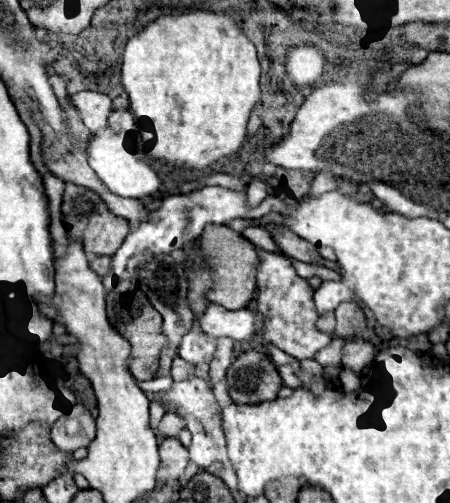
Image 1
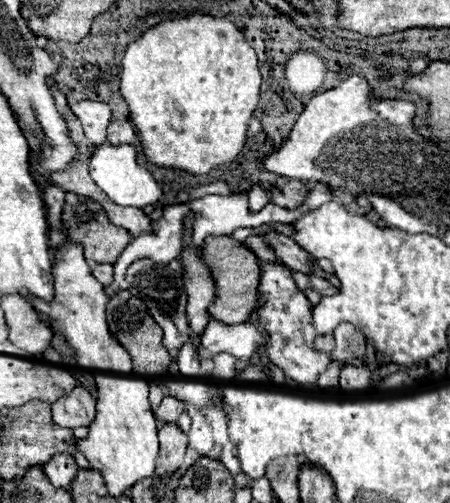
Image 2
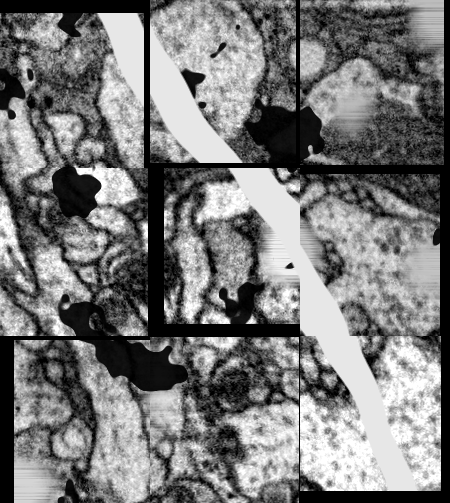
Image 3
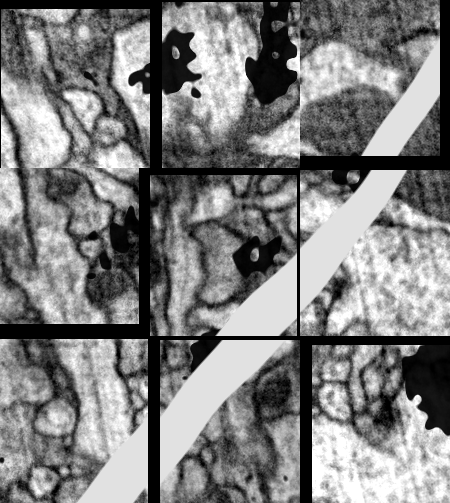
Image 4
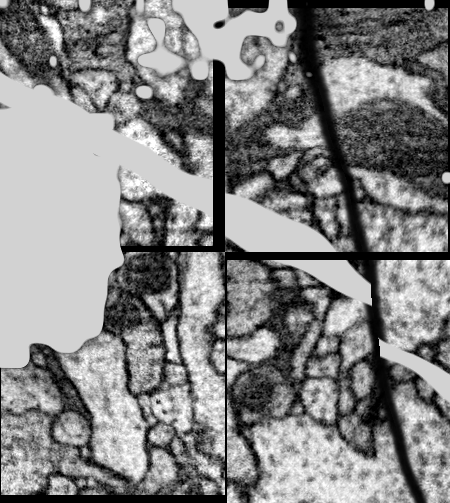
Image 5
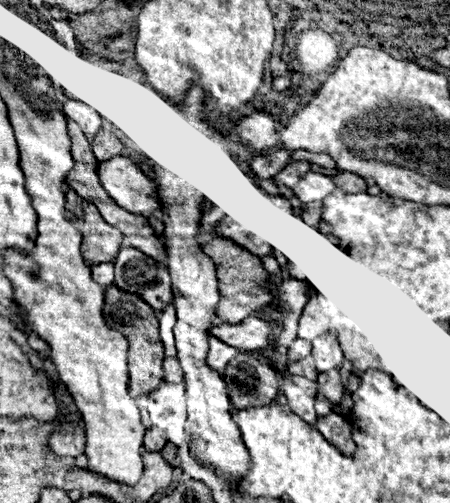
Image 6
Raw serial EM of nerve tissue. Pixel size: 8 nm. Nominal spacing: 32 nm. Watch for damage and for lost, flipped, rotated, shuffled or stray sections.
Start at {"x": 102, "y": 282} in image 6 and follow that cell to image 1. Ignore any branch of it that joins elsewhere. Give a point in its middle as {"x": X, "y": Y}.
{"x": 101, "y": 265}

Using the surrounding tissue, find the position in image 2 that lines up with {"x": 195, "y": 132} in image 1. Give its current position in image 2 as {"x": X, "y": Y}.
{"x": 195, "y": 140}

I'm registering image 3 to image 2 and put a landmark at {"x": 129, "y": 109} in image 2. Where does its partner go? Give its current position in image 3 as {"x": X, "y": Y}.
{"x": 103, "y": 122}

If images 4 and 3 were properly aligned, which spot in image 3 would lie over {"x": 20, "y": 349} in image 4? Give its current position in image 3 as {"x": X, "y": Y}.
{"x": 38, "y": 366}

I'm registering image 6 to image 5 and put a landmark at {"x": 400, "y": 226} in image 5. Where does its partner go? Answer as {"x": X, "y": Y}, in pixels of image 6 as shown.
{"x": 422, "y": 214}

